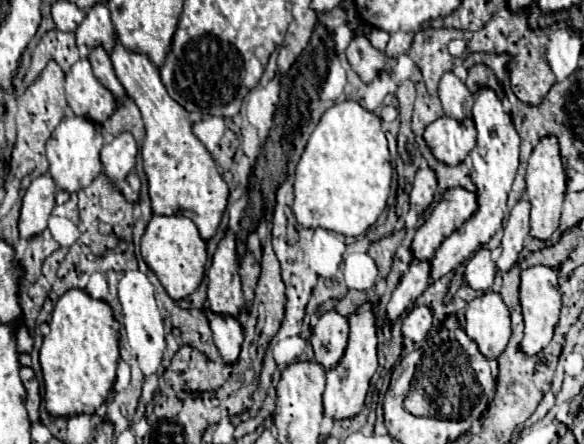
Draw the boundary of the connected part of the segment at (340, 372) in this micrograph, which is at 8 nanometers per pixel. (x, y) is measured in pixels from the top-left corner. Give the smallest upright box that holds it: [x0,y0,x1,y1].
[324,300,378,420]

